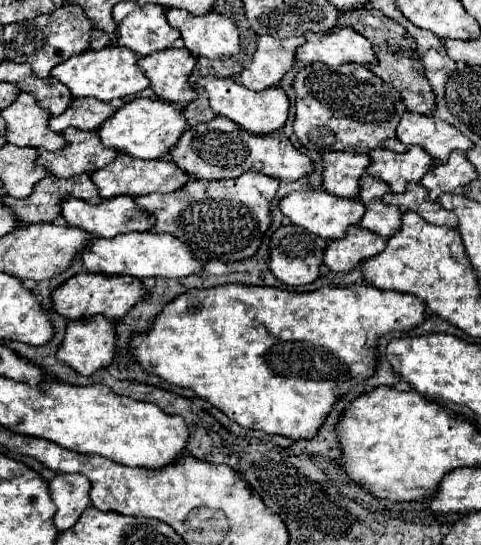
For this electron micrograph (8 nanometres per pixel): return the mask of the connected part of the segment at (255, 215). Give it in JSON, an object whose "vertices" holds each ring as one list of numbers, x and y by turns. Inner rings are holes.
{"vertices":[[246,172,234,180,194,180,170,194,136,196,136,204,156,216,152,232,168,232,186,242,204,262,236,262,252,258,272,224,272,200,280,180,258,172]]}

